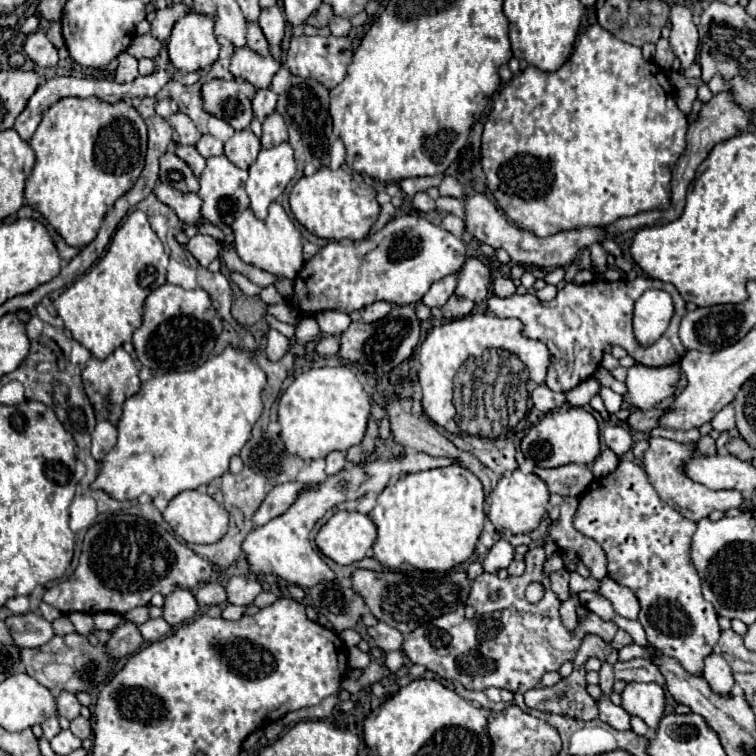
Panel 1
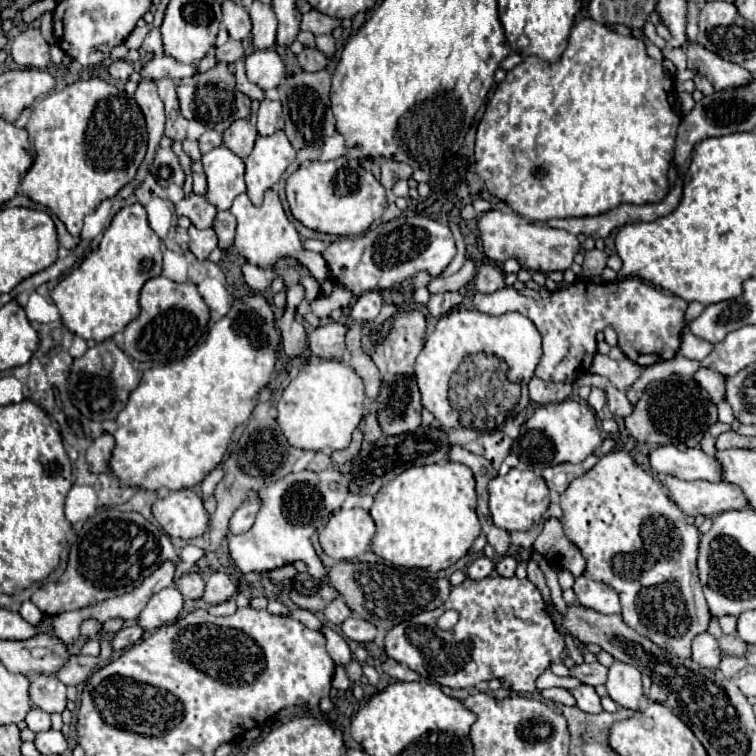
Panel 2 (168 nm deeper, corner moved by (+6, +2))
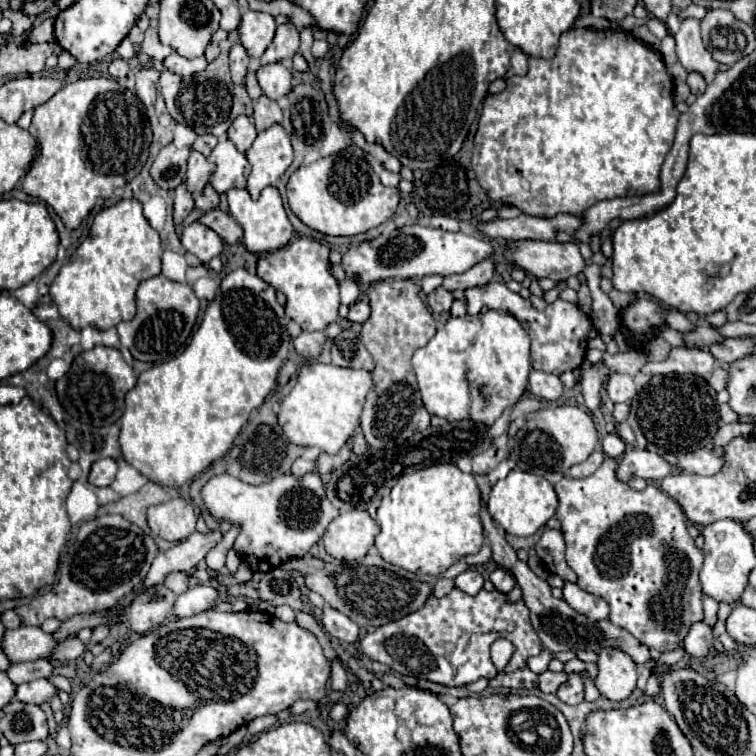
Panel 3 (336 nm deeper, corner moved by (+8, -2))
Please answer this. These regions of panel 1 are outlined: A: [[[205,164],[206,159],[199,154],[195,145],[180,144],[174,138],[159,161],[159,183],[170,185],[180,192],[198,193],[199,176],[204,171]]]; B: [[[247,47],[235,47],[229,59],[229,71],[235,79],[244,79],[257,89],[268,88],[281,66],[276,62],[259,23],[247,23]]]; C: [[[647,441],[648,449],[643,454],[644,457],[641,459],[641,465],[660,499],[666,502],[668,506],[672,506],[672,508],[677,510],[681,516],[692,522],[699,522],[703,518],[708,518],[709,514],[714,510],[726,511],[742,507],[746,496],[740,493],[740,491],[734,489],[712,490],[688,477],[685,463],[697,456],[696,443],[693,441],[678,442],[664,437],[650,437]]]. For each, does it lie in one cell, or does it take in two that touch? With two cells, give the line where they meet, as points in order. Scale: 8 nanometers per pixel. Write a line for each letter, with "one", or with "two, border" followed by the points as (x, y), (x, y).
A: two, border (170, 147), (184, 162), (198, 177)
B: two, border (247, 47), (262, 56), (272, 54)
C: one

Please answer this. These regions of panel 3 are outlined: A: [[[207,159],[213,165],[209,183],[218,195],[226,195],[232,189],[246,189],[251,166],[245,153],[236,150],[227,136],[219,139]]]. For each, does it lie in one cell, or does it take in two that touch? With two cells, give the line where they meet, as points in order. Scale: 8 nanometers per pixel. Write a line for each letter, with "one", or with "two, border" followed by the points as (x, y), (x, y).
A: one

